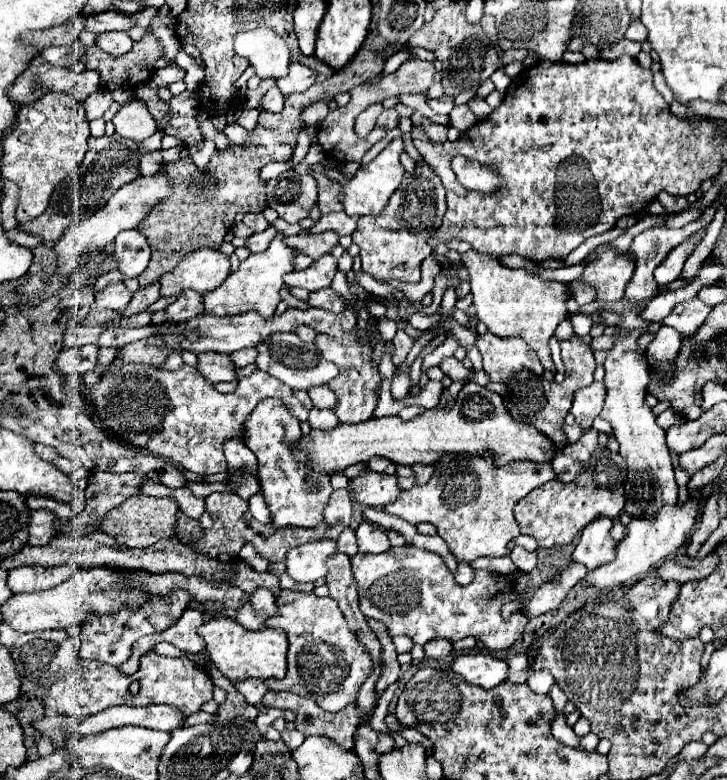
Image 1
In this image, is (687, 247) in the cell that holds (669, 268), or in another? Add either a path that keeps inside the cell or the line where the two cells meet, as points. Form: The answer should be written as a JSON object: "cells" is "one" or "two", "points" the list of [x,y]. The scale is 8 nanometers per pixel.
{"cells":"one","points":[[677,256]]}

